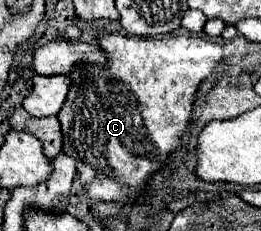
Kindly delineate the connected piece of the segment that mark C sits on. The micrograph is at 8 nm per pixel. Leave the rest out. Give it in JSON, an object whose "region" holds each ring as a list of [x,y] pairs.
{"region":[[[107,31],[97,35],[97,45],[107,57],[105,65],[79,61],[69,75],[71,87],[63,109],[57,115],[63,131],[63,151],[77,161],[79,179],[89,197],[97,201],[127,203],[141,197],[151,171],[163,167],[169,153],[181,145],[179,137],[187,129],[195,91],[199,89],[199,83],[219,65],[223,47],[203,37],[139,39]]]}

